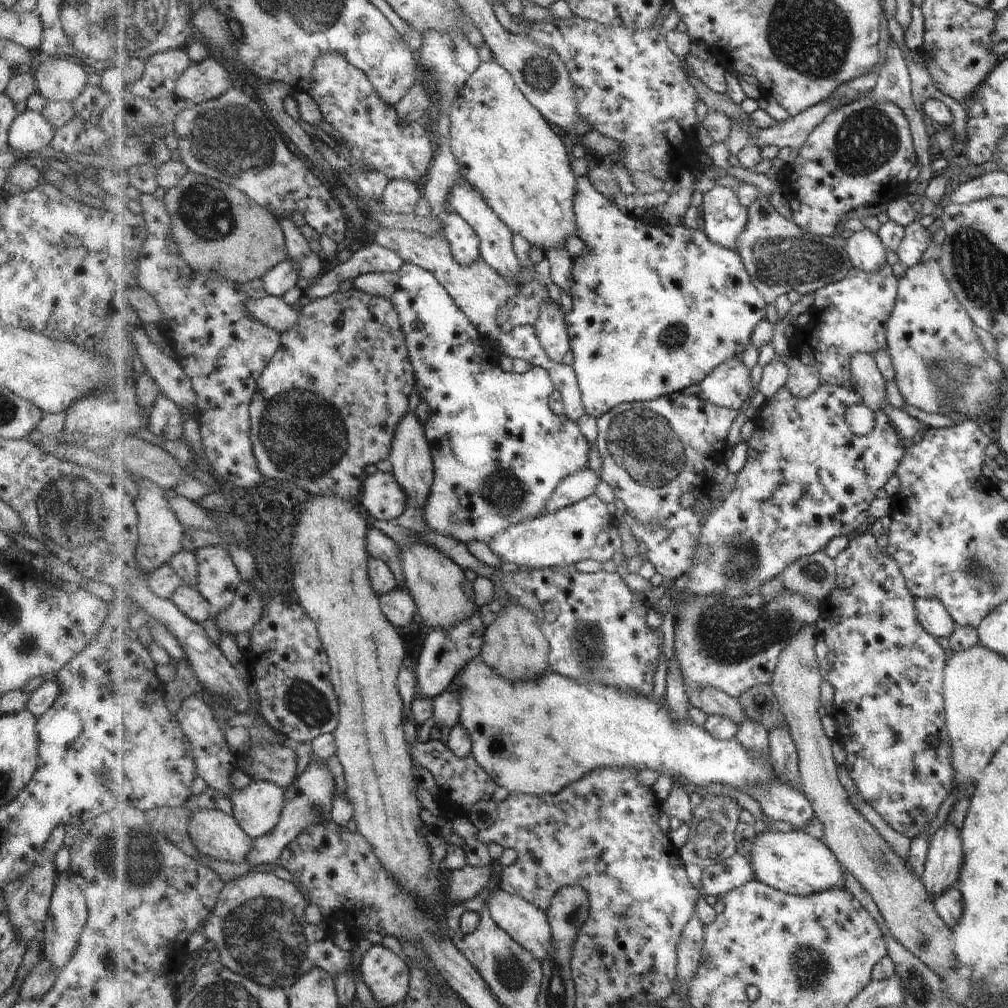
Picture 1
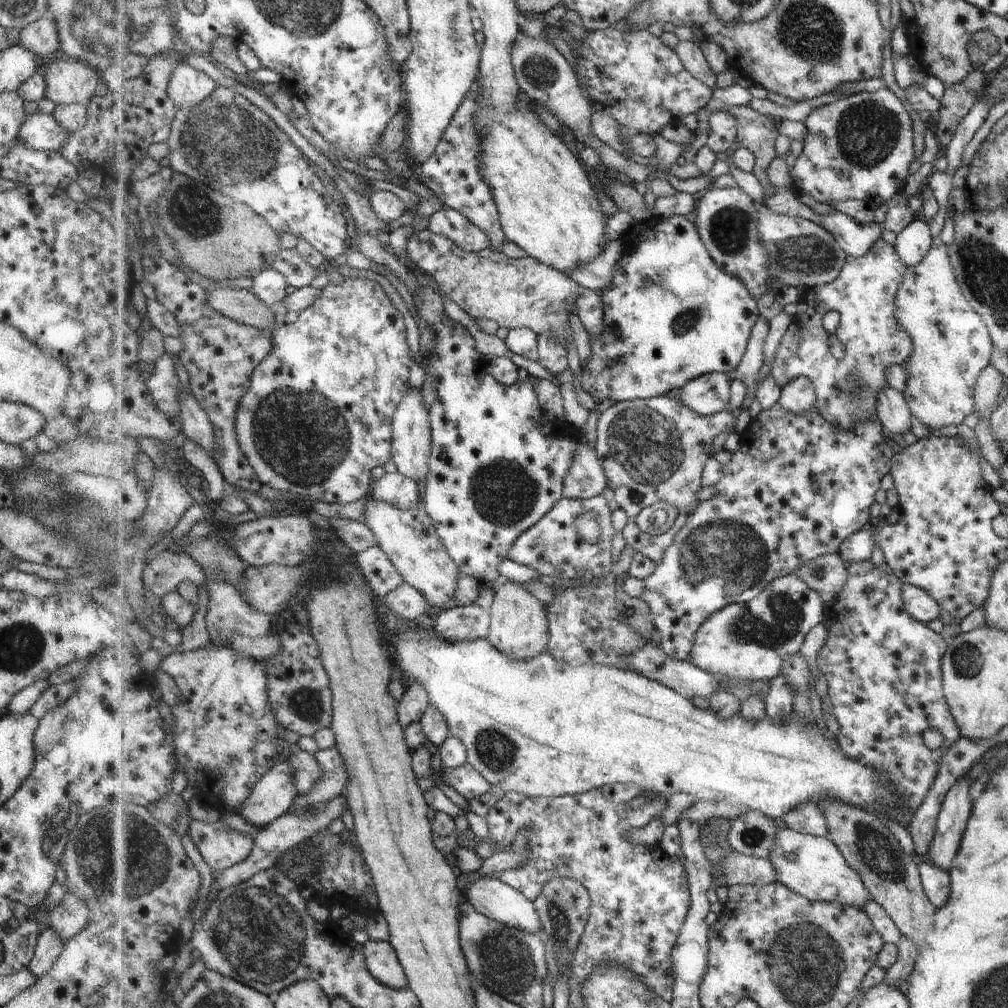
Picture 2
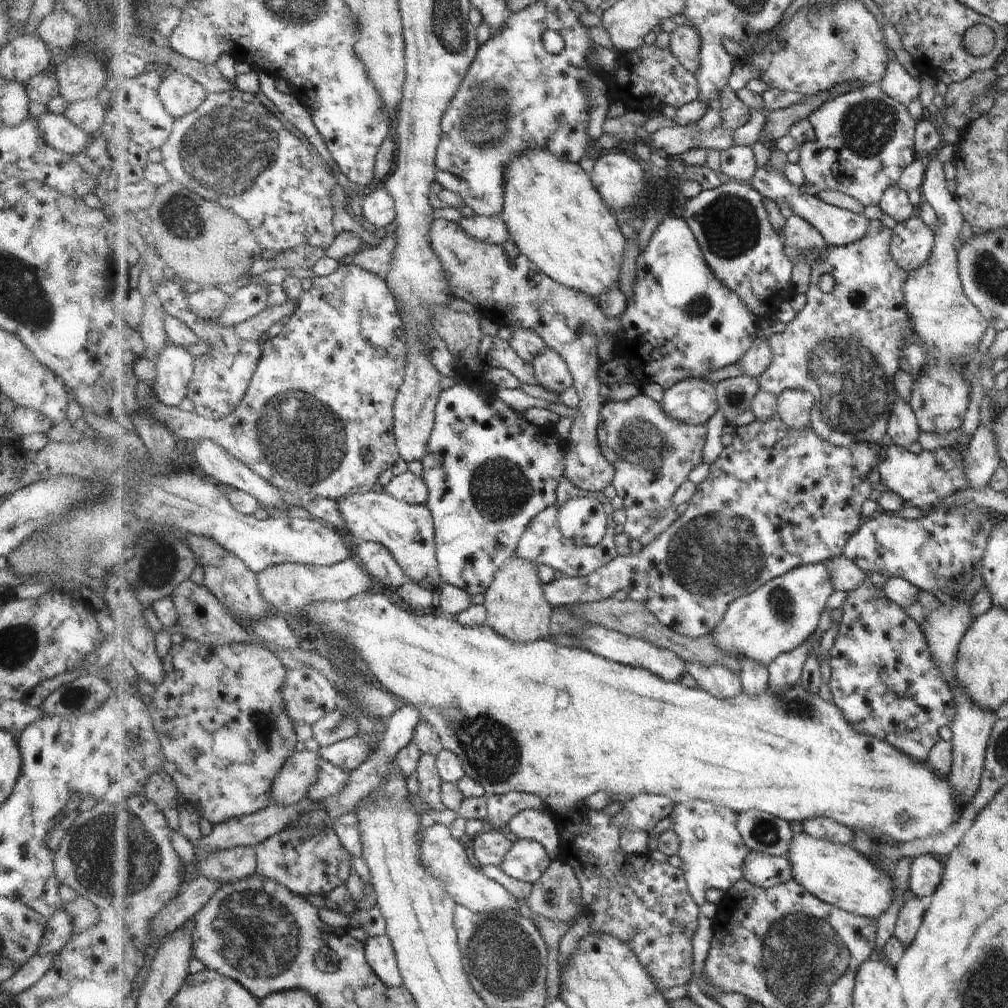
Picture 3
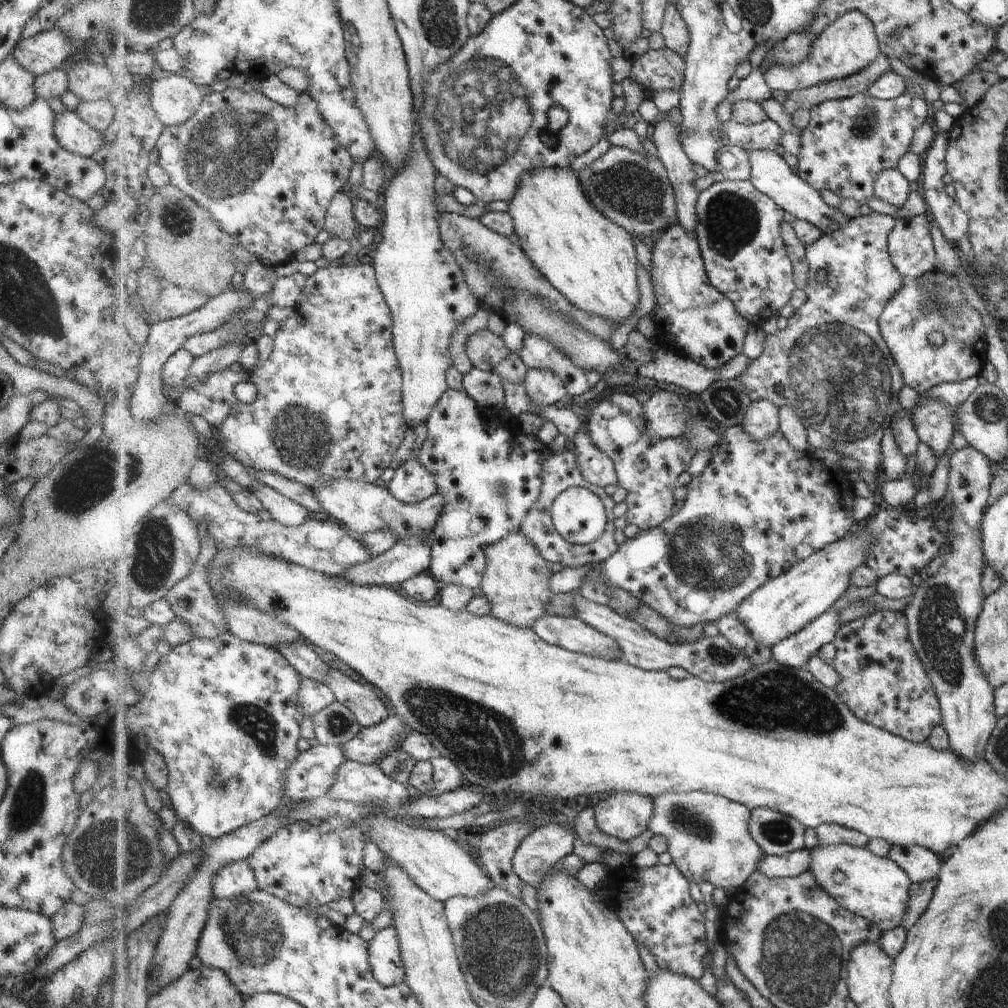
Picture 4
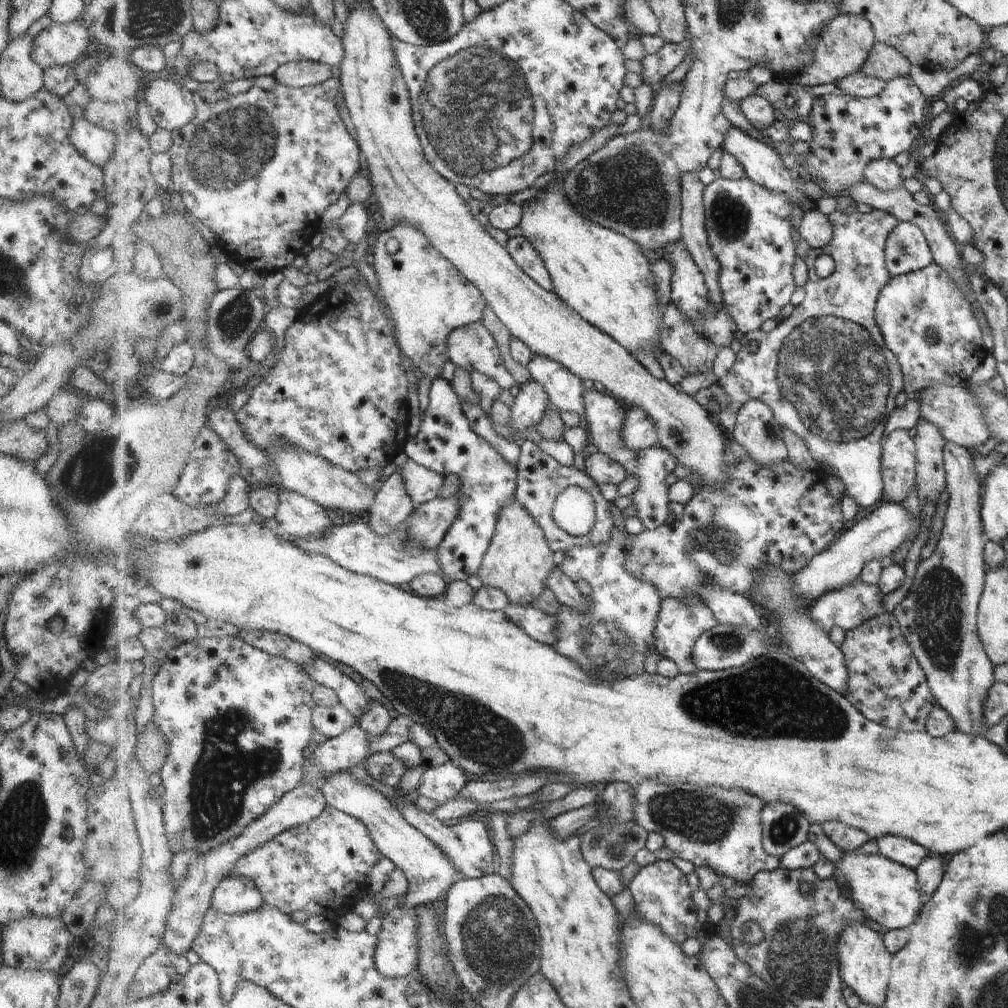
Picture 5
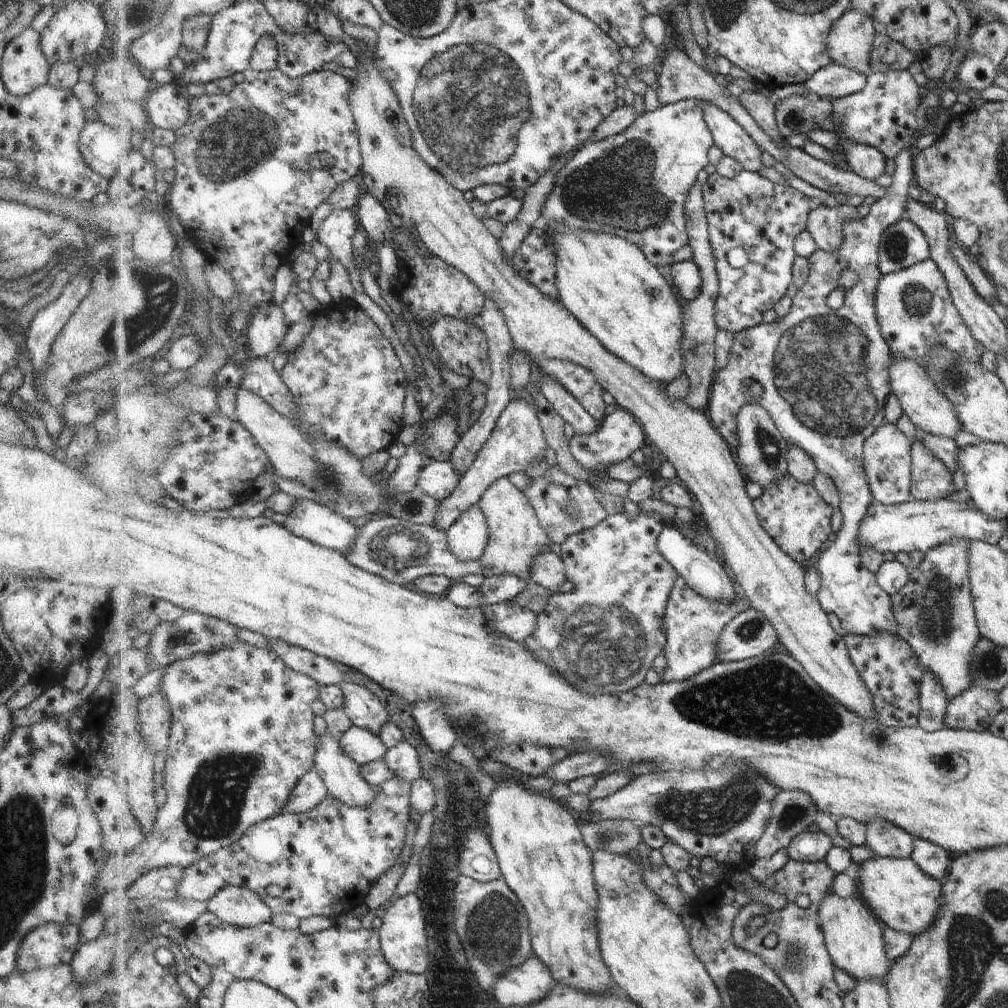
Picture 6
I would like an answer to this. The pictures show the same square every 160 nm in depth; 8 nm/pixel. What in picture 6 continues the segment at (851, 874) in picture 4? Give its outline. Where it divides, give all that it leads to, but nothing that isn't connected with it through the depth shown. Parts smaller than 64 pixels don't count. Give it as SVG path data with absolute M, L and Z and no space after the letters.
M871 858L859 864L858 894L881 920L883 925L913 937L933 924L941 906L941 884L924 873L909 859Z

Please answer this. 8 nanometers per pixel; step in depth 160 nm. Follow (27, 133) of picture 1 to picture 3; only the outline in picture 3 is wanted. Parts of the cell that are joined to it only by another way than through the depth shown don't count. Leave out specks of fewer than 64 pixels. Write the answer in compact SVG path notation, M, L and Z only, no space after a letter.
M45 111L36 120L36 132L51 148L68 155L77 154L85 146L87 135L62 114Z

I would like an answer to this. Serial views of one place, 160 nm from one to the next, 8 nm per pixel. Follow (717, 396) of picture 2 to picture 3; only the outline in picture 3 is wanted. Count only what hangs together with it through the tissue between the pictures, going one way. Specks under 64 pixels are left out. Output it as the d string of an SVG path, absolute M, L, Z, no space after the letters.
M703 377L683 379L665 390L662 407L679 422L705 424L720 409L716 395L718 384Z

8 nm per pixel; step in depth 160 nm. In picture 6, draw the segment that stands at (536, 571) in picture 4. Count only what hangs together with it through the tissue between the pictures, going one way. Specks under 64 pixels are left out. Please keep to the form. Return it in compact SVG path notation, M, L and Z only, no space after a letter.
M508 477L497 479L478 502L486 513L490 527L491 541L481 557L485 567L485 578L495 575L513 575L530 584L534 560L545 550L549 550L552 540L543 530L534 506L530 503L525 492L519 490Z

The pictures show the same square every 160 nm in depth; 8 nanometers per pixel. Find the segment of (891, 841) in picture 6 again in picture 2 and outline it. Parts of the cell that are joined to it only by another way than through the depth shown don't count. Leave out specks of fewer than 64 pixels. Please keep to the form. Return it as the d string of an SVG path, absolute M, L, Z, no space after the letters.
M929 860L916 862L922 888L925 890L930 903L938 910L948 899L950 891L948 874L944 870L931 865Z

